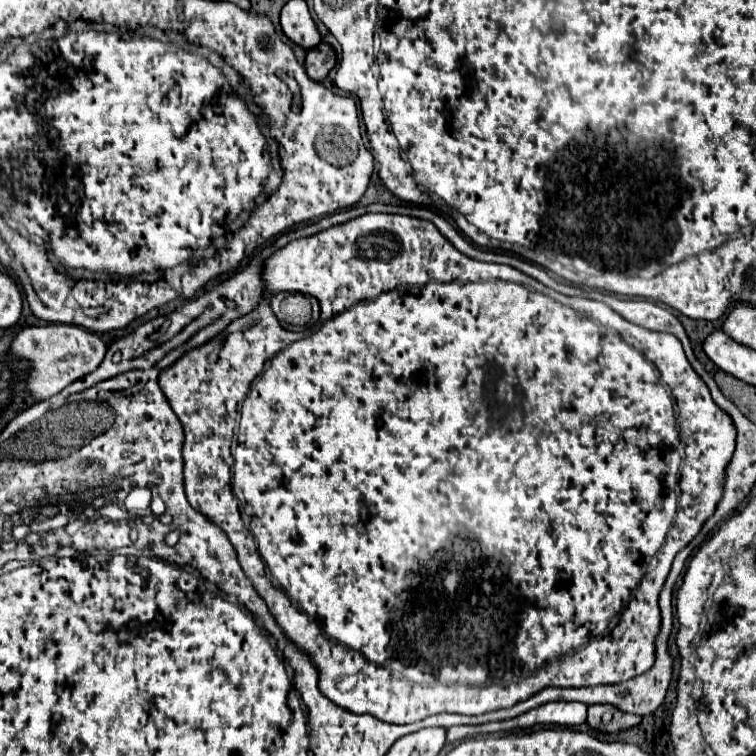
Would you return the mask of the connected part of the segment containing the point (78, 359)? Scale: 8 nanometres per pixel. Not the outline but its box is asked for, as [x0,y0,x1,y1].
[8,323,107,399]

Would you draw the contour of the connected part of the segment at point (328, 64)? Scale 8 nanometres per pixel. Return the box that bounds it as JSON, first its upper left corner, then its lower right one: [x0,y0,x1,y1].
[305,43,335,83]

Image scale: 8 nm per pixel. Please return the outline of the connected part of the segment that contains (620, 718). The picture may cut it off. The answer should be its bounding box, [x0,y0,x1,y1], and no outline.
[587,705,641,733]

